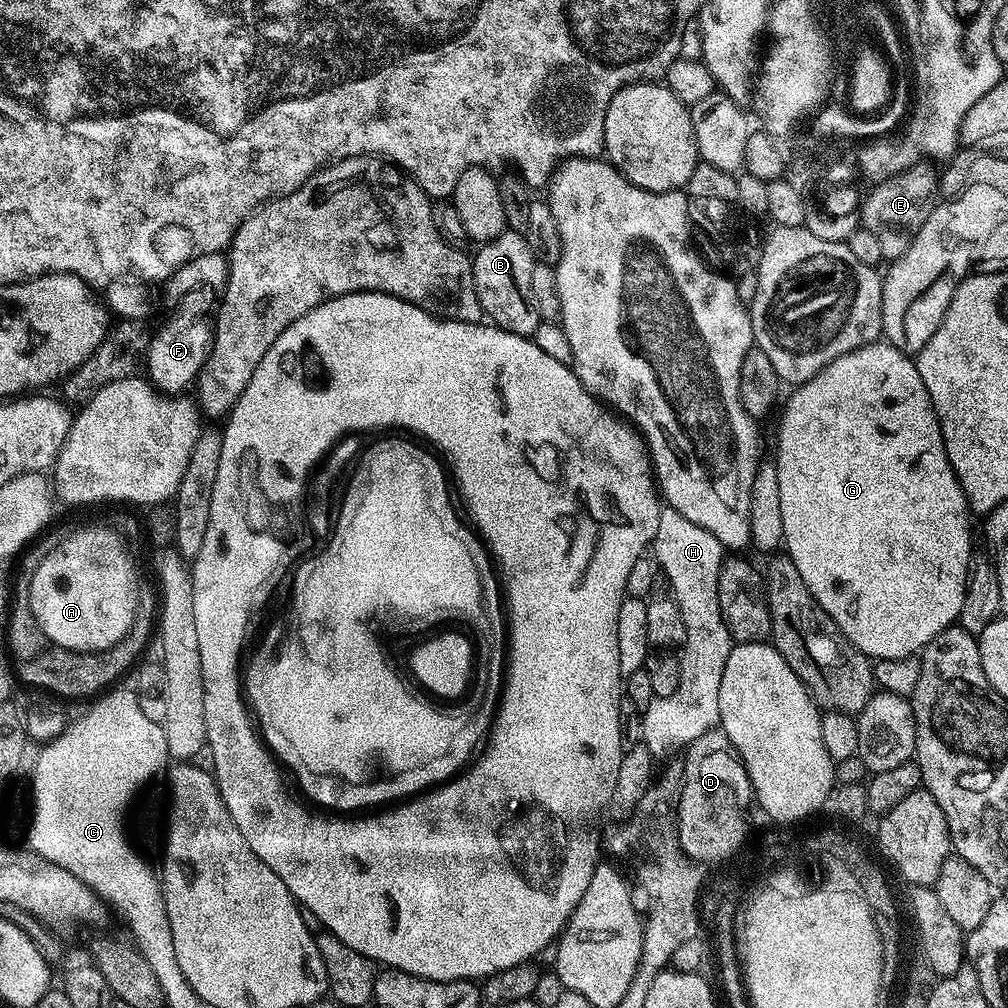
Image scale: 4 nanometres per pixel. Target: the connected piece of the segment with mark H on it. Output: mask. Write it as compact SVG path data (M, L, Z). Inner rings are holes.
M664 506L660 509L658 530L653 538L651 551L658 565L659 571L668 579L670 595L676 600L678 610L681 611L682 621L685 622L686 640L679 653L682 666L682 678L669 696L656 696L650 706L642 709L640 717L640 734L642 742L649 748L653 758L660 758L671 748L683 749L702 738L707 732L713 731L719 725L720 711L718 710L718 690L722 690L722 670L726 670L726 658L730 658L730 650L734 646L732 636L726 630L726 622L722 618L722 610L718 606L718 570L726 558L723 544L710 534L710 530L702 530L702 526L694 526L690 518L682 518L678 510Z

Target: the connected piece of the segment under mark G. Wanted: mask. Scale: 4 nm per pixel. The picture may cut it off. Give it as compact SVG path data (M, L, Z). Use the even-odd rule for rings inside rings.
M887 342L867 344L858 350L850 350L850 354L842 354L842 358L834 358L834 362L830 362L821 372L814 374L814 378L810 378L804 384L799 385L793 392L796 393L788 401L786 401L787 399L783 401L783 404L785 403L784 413L780 416L780 429L776 432L776 461L774 461L774 467L778 474L778 498L782 498L783 547L786 549L786 554L792 559L794 566L798 566L798 574L802 574L802 582L806 582L806 586L810 590L812 597L818 602L818 606L822 606L822 610L826 610L826 614L830 614L830 618L842 630L844 637L859 652L863 652L865 656L875 658L876 660L906 658L907 656L917 655L935 636L942 634L959 621L963 610L964 596L967 593L969 569L973 563L974 556L972 556L972 524L968 521L968 516L970 517L968 497L964 495L962 486L956 477L956 471L952 469L948 456L944 453L940 423L936 417L934 406L930 402L930 394L926 394L926 386L922 386L922 374L918 374L916 361L909 353L900 352L894 345Z

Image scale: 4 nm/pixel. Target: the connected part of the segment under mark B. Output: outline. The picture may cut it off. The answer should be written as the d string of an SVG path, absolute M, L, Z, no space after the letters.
M506 230L490 242L479 245L471 257L474 286L485 317L495 327L519 336L531 337L542 323L530 307L530 277L537 264L522 232Z

